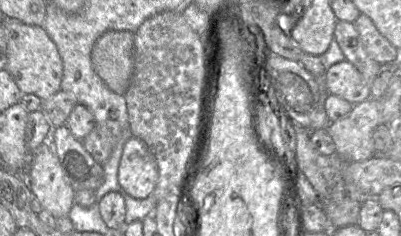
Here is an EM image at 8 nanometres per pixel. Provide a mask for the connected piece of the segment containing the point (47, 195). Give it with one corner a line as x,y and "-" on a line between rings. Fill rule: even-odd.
40,146
32,155
26,180
33,197
56,219
68,216
75,204
75,191
66,181
59,159
51,146

